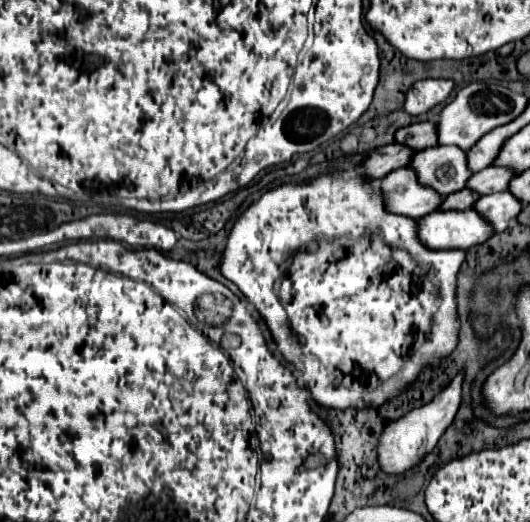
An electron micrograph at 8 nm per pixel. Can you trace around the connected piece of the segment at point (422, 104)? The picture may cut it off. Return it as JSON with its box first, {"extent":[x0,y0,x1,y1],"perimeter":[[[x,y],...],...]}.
{"extent":[404,78,454,116],"perimeter":[[[432,78],[420,80],[408,90],[404,110],[412,116],[424,114],[432,110],[436,104],[442,104],[452,94],[452,90],[454,90],[452,80],[432,80]]]}

